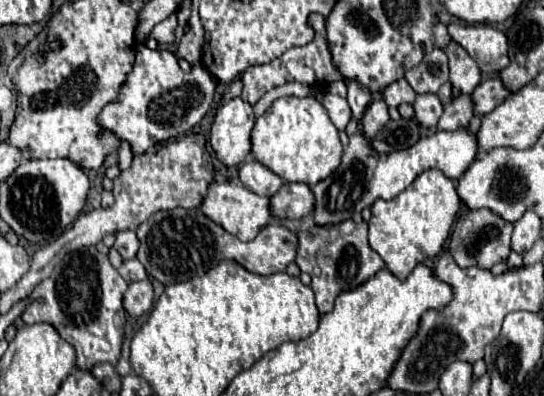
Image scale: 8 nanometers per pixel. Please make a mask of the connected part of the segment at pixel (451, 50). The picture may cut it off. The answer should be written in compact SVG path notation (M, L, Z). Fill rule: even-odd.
M451 42L445 48L447 56L449 56L449 70L451 70L451 86L463 94L471 94L479 84L481 84L481 70L479 66L473 62L473 58L469 58L469 54L457 46L455 42Z

